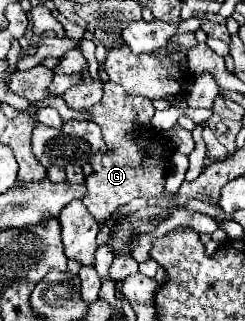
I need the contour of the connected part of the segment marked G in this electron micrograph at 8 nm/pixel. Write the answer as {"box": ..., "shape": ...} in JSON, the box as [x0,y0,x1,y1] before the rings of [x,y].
{"box":[82,81,174,223],"shape":[[[108,81],[104,85],[102,101],[86,113],[90,113],[92,121],[100,125],[104,133],[104,141],[108,143],[108,153],[92,157],[90,165],[94,167],[94,173],[86,177],[88,195],[82,201],[94,219],[104,223],[116,207],[130,203],[136,197],[144,197],[148,201],[174,199],[174,195],[164,193],[164,183],[166,183],[164,155],[166,153],[162,151],[158,141],[150,141],[148,137],[144,137],[144,133],[150,131],[150,119],[154,115],[154,105],[150,99],[126,95],[126,91],[118,87],[118,83]]]}

